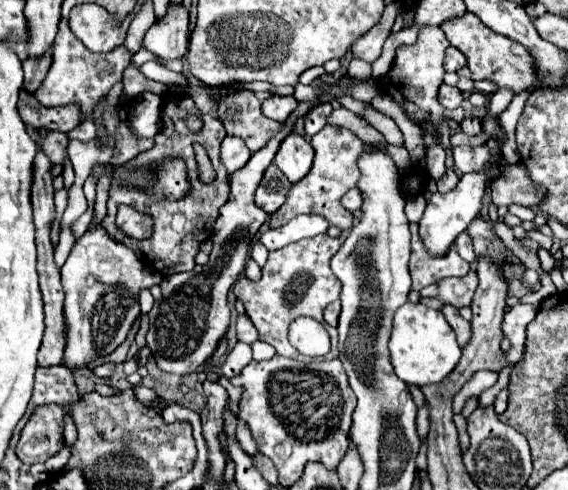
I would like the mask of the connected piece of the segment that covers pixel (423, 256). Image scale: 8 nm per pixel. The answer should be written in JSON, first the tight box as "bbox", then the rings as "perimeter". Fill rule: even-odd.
{"bbox":[409,224,469,290],"perimeter":[[[411,224],[411,262],[409,262],[409,270],[411,270],[411,280],[413,286],[411,290],[421,290],[433,282],[439,282],[443,278],[449,276],[463,276],[469,274],[469,262],[465,262],[457,250],[455,244],[449,246],[447,254],[439,256],[439,258],[431,258],[431,254],[427,254],[427,248],[423,246],[419,234],[417,234],[417,224]]]}

